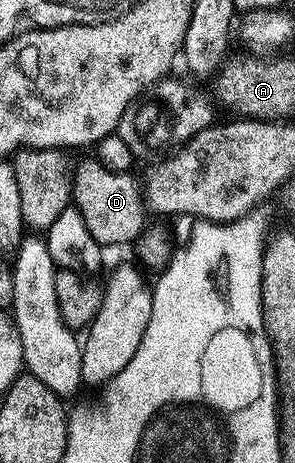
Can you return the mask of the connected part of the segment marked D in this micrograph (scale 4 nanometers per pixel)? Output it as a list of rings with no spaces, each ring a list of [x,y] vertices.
[[[97,160],[83,162],[74,169],[73,204],[81,212],[85,228],[89,228],[89,236],[93,236],[101,247],[123,246],[126,242],[134,244],[148,225],[149,207],[145,201],[145,190],[133,175],[131,172],[114,174]]]

